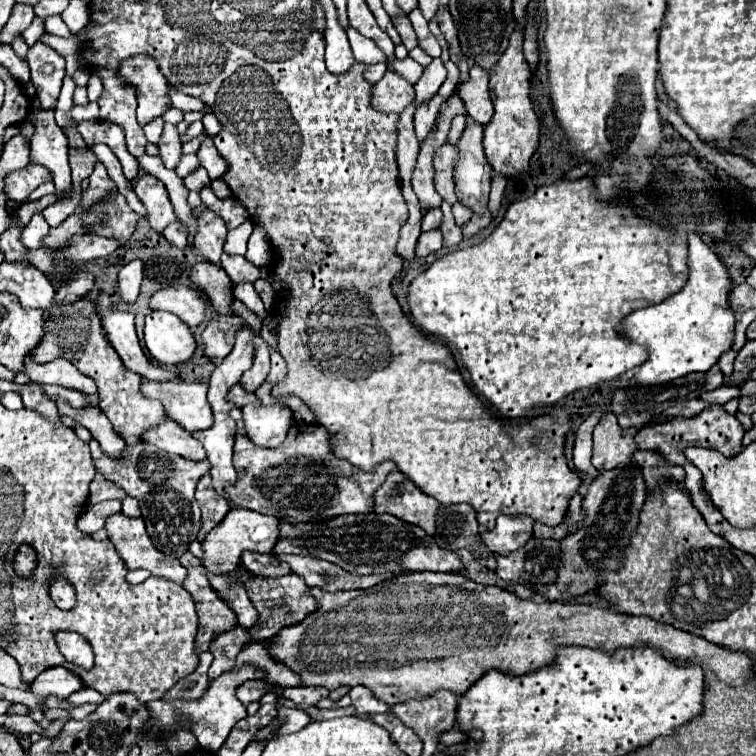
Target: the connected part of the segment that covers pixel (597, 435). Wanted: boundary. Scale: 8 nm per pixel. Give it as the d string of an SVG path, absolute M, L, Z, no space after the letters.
M606 410L600 424L594 428L594 452L592 464L598 472L630 464L632 452L636 450L634 434L638 428L620 428L616 416Z

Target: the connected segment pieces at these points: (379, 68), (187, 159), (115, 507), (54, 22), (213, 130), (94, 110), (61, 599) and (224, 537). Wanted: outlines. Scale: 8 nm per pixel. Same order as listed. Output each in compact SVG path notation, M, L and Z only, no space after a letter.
M378 63L374 65L369 65L364 72L364 78L368 82L375 84L378 82L387 70L387 66L384 63Z
M196 154L182 156L182 160L180 160L178 168L176 168L176 174L178 174L178 176L188 176L188 174L192 174L198 166L200 166L200 160L196 158Z
M104 500L100 504L88 506L88 510L82 512L80 518L78 518L78 530L86 532L86 534L92 534L92 532L100 530L104 526L104 520L110 514L120 512L120 504L122 504L122 500Z
M60 16L46 18L46 32L48 34L56 34L56 36L70 36L70 30L66 28L66 24L62 22Z
M204 114L202 122L204 122L204 128L210 134L210 138L214 138L222 130L222 126L220 126L220 122L218 122L218 118L214 114Z
M88 102L84 106L74 106L72 108L72 118L76 122L80 120L90 120L90 118L98 118L98 104L96 102Z
M60 576L54 578L50 584L50 596L52 600L62 608L62 610L70 610L76 604L76 590L74 586L68 582L68 578Z
M246 508L230 510L224 516L224 520L206 534L202 542L202 550L204 550L202 566L206 566L206 570L212 574L230 574L240 564L242 552L252 550L252 552L270 554L276 540L278 540L278 518L264 516Z

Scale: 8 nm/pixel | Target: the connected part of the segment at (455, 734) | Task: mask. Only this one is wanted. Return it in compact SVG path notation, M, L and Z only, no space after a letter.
M453 728L449 731L443 732L440 736L439 742L445 747L448 747L452 744L463 742L466 738L467 736L464 732Z

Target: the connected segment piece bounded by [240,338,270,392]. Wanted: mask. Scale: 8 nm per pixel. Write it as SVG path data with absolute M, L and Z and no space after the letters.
M254 338L254 346L256 346L254 364L240 380L242 388L248 392L254 392L266 380L268 370L270 370L270 346L262 338Z

